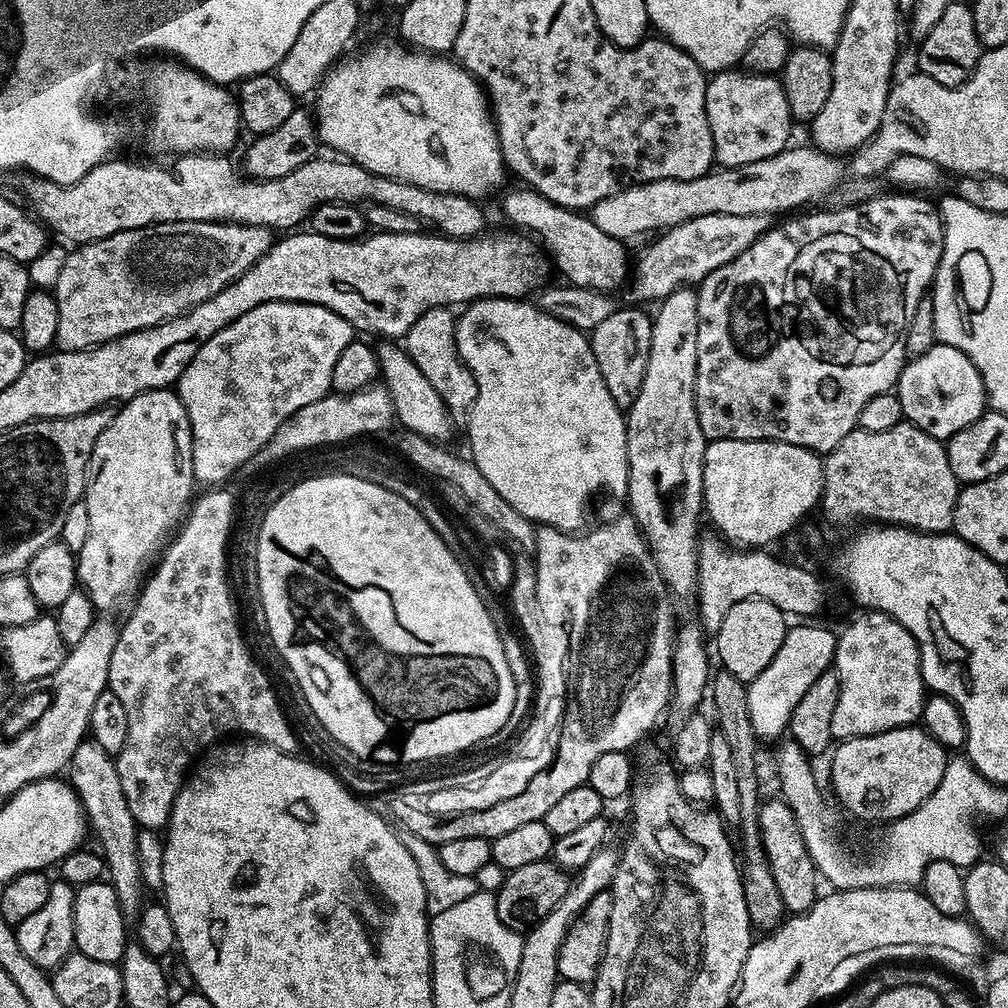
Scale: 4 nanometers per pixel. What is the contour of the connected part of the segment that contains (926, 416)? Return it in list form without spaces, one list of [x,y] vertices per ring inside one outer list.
[[[939,342],[926,350],[926,354],[913,356],[905,363],[894,391],[902,402],[904,420],[941,442],[948,441],[958,430],[983,416],[988,402],[974,362],[970,362],[962,350]]]

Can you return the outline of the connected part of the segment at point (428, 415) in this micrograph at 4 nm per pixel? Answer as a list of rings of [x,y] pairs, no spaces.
[[[380,342],[375,345],[376,357],[380,363],[380,376],[392,399],[392,410],[401,429],[425,436],[437,442],[448,442],[452,436],[454,417],[448,412],[447,406],[442,402],[438,390],[430,386],[426,374],[414,366],[412,359],[403,347],[396,342]]]

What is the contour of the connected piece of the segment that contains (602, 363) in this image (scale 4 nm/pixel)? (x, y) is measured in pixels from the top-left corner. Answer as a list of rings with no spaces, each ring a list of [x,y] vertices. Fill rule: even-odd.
[[[621,306],[617,312],[610,314],[610,318],[605,318],[599,326],[594,326],[590,333],[602,382],[606,382],[610,398],[614,398],[614,402],[622,410],[631,408],[634,398],[638,398],[638,390],[646,374],[646,362],[650,358],[652,316],[644,311],[640,306]]]

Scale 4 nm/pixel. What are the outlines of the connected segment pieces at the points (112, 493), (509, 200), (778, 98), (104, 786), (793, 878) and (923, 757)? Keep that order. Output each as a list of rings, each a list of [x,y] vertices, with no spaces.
[[[155,388],[149,392],[138,394],[133,400],[127,401],[121,408],[124,409],[121,412],[117,411],[113,415],[110,426],[106,426],[106,430],[102,430],[98,434],[98,442],[94,442],[94,450],[88,459],[88,470],[84,473],[84,495],[82,499],[86,510],[90,514],[90,535],[86,537],[86,546],[82,546],[82,550],[76,557],[76,575],[78,577],[79,587],[88,593],[88,596],[92,600],[92,605],[96,608],[97,613],[100,614],[108,614],[104,612],[118,607],[120,599],[132,587],[135,589],[141,583],[142,575],[140,576],[140,571],[143,570],[144,563],[151,558],[152,551],[156,547],[158,547],[157,549],[161,547],[160,539],[164,535],[166,535],[165,537],[169,535],[168,527],[172,523],[175,525],[181,519],[186,505],[194,496],[194,491],[192,492],[192,484],[194,485],[194,477],[192,474],[192,431],[190,430],[188,415],[182,406],[180,397],[176,395],[172,388]]]
[[[519,187],[513,192],[503,193],[504,216],[512,223],[509,225],[527,230],[533,237],[540,236],[539,243],[542,248],[544,243],[543,251],[550,260],[552,255],[557,270],[564,275],[561,277],[567,283],[573,284],[576,288],[593,288],[615,293],[629,279],[628,252],[624,249],[627,247],[621,241],[610,238],[610,234],[606,234],[603,230],[598,230],[598,226],[594,226],[594,222],[587,215],[558,206],[532,188]]]
[[[743,70],[717,72],[706,86],[706,122],[710,122],[710,138],[714,140],[715,163],[720,168],[737,168],[750,162],[762,162],[789,147],[794,121],[786,90],[776,76],[763,76]]]
[[[85,738],[78,746],[78,750],[74,750],[74,758],[70,758],[66,776],[80,798],[80,804],[84,808],[91,833],[93,830],[96,834],[97,842],[100,843],[98,848],[104,857],[106,876],[111,883],[114,894],[118,898],[120,908],[125,914],[135,913],[146,900],[146,897],[144,897],[144,876],[140,873],[142,856],[136,841],[138,825],[134,822],[134,814],[130,814],[130,806],[126,806],[126,794],[122,794],[122,782],[118,782],[115,759],[106,750],[102,750],[102,746],[98,746],[98,742]]]
[[[782,798],[765,799],[760,805],[760,830],[762,846],[765,848],[766,863],[778,886],[781,901],[789,913],[805,912],[814,906],[818,899],[816,880],[818,873],[810,858],[810,850],[806,850],[806,842],[802,838],[802,830],[798,830],[798,822],[794,818],[794,810]]]
[[[923,726],[841,740],[835,748],[831,753],[832,792],[837,802],[854,819],[875,822],[891,822],[918,810],[942,782],[950,759],[946,749]]]

